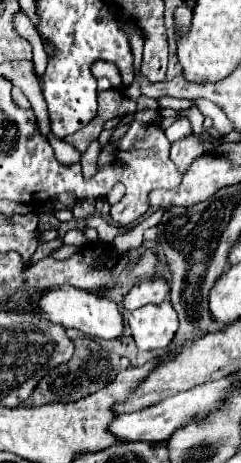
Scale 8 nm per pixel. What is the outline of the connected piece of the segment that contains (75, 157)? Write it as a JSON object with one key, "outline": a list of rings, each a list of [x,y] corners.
{"outline":[[[49,132],[49,144],[53,146],[53,150],[55,150],[55,156],[57,156],[57,160],[61,162],[61,164],[75,164],[75,162],[79,162],[79,158],[81,158],[81,154],[77,152],[77,150],[73,150],[69,144],[65,144],[63,140],[59,140],[59,138],[55,138],[51,132]]]}

